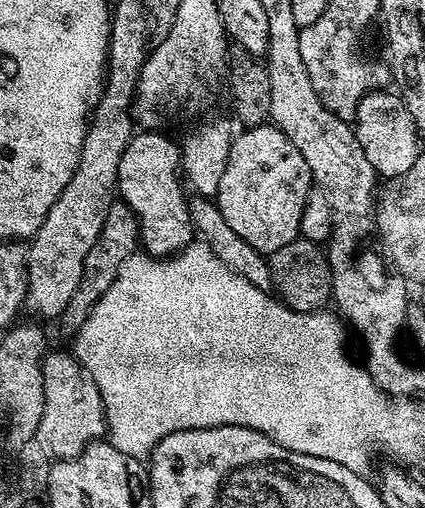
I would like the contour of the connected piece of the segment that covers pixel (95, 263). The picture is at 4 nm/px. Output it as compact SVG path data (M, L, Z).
M116 202L108 210L108 218L104 218L102 233L98 239L98 246L88 250L88 258L84 262L84 274L76 294L68 302L68 306L62 311L60 320L70 327L70 330L77 330L82 327L82 323L88 318L88 314L100 302L100 298L112 286L120 266L130 256L139 251L140 241L138 238L138 220L134 217L134 212L128 205Z

